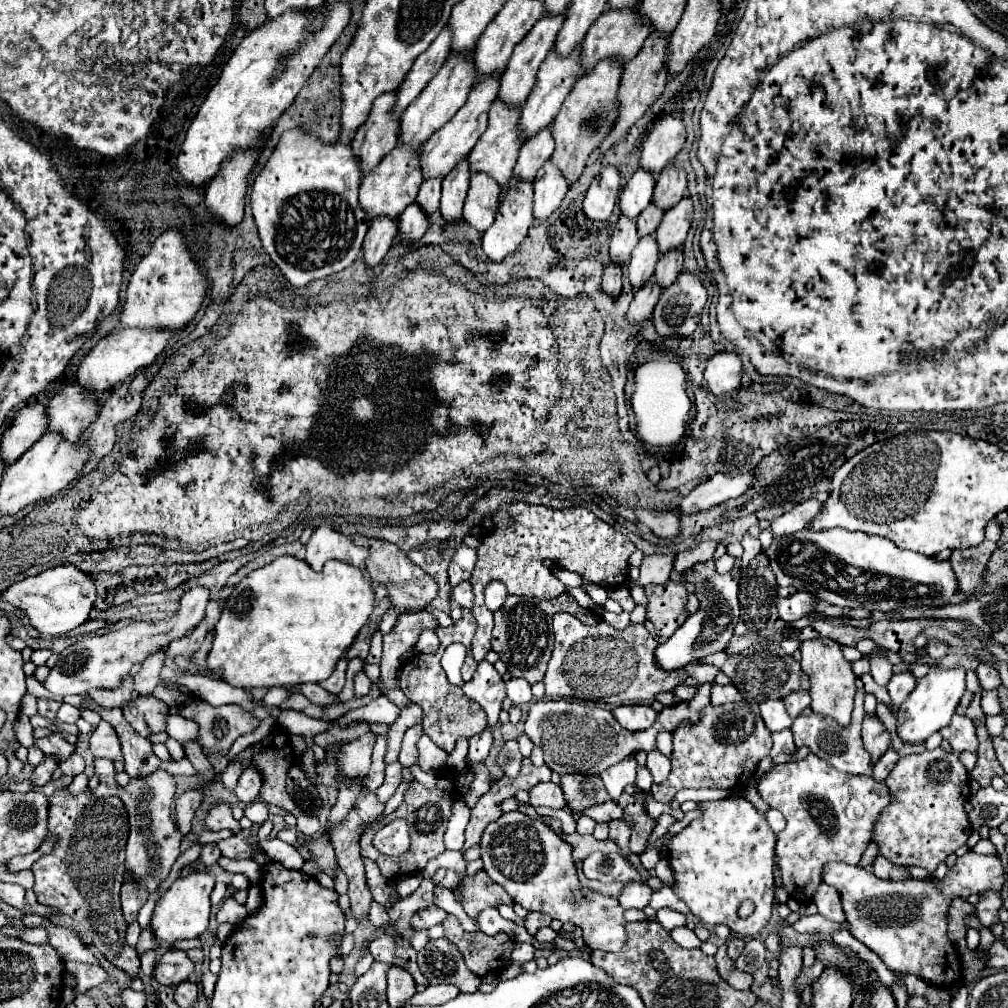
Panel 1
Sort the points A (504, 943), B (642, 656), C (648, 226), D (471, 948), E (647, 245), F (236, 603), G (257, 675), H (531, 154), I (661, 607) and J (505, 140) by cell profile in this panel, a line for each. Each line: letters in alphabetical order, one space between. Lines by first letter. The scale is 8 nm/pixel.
A D
B
C
E
F G
H
I
J

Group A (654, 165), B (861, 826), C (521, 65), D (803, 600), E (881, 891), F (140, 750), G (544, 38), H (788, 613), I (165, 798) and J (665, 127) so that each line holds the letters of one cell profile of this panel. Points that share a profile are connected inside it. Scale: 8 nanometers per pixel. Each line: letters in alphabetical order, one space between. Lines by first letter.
A J
B
C G
D H
E
F
I

